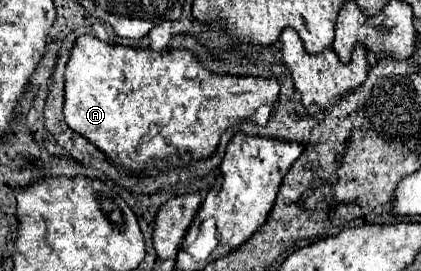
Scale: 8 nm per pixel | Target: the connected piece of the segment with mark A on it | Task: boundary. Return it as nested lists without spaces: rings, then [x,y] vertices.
[[[80,36],[74,42],[66,62],[64,118],[72,130],[94,142],[114,164],[138,174],[142,170],[186,167],[194,159],[204,159],[214,152],[222,132],[238,120],[266,124],[278,98],[276,78],[232,76],[210,72],[204,62],[186,48],[152,52],[134,46],[104,44],[96,36]]]

